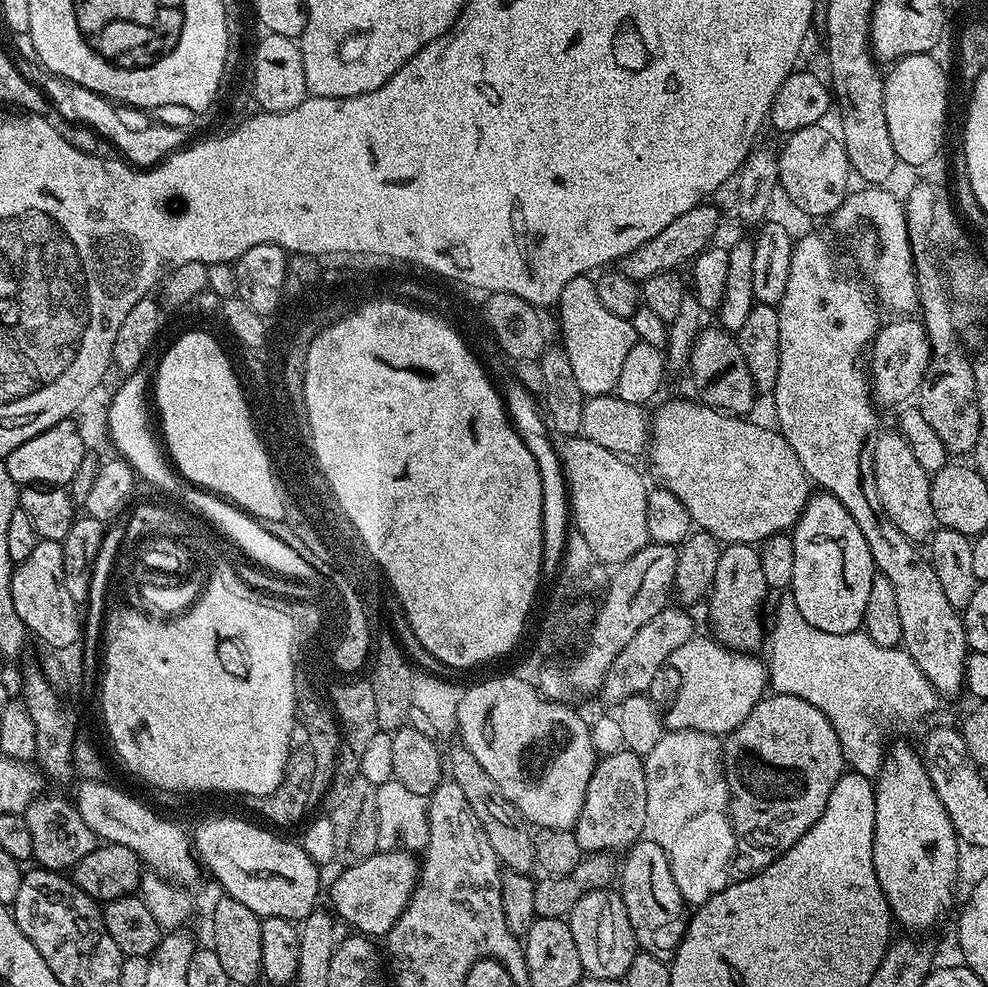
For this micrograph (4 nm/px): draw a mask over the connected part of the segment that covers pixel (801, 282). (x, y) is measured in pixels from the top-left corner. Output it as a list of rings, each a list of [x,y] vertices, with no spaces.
[[[812,230],[806,236],[801,236],[792,245],[792,261],[790,262],[790,278],[786,278],[786,294],[780,299],[780,303],[776,308],[778,314],[778,342],[780,343],[780,361],[778,362],[778,378],[776,385],[772,388],[770,399],[776,407],[775,427],[784,435],[788,445],[794,450],[794,454],[798,454],[798,462],[802,462],[804,473],[808,476],[809,481],[817,489],[828,492],[834,498],[838,498],[838,502],[842,502],[842,506],[846,506],[846,510],[850,510],[850,518],[854,518],[854,522],[858,522],[858,530],[862,530],[862,538],[866,538],[866,546],[870,546],[870,554],[876,563],[876,570],[879,575],[890,578],[890,582],[894,585],[894,594],[898,597],[898,614],[902,618],[902,647],[908,652],[910,658],[918,664],[918,668],[922,670],[926,678],[933,684],[933,688],[941,697],[956,696],[962,692],[964,688],[964,663],[968,661],[970,649],[968,647],[968,639],[964,633],[964,622],[961,613],[954,607],[950,606],[950,601],[946,599],[946,593],[942,591],[942,586],[938,583],[938,574],[932,568],[932,561],[927,555],[924,556],[919,552],[917,545],[909,540],[906,534],[902,534],[902,530],[898,530],[898,526],[894,526],[894,522],[890,522],[884,517],[884,511],[880,508],[878,502],[878,490],[874,486],[874,466],[872,465],[872,455],[874,454],[874,442],[878,433],[881,431],[882,425],[876,417],[878,411],[877,405],[874,403],[874,397],[870,391],[870,376],[860,365],[860,359],[865,359],[866,353],[869,351],[872,340],[876,337],[877,332],[882,327],[882,319],[876,313],[878,309],[878,301],[875,292],[859,275],[851,276],[846,269],[840,268],[840,264],[836,261],[836,252],[832,249],[832,244],[824,236],[819,236],[818,231]]]

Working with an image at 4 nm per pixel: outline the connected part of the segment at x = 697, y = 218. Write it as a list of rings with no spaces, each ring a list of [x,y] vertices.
[[[705,202],[686,210],[679,218],[674,218],[662,234],[654,234],[650,242],[642,242],[638,250],[626,254],[618,262],[618,270],[631,280],[643,282],[659,272],[674,272],[683,269],[689,262],[696,259],[705,248],[713,243],[716,231],[720,228],[720,212],[712,205]]]

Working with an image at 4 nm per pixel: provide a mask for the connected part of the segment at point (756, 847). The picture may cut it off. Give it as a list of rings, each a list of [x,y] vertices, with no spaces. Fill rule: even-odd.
[[[768,694],[765,695],[756,705],[754,710],[743,722],[741,722],[734,731],[729,732],[722,744],[722,759],[724,762],[724,777],[728,787],[728,816],[732,819],[732,829],[736,835],[736,855],[732,858],[730,865],[730,876],[733,881],[745,880],[751,876],[757,876],[766,866],[774,863],[778,857],[783,856],[818,818],[826,810],[826,802],[830,802],[830,790],[834,790],[834,782],[846,771],[846,765],[843,758],[842,746],[839,745],[838,734],[835,733],[834,726],[827,720],[826,714],[818,710],[818,706],[812,706],[809,702],[803,701],[802,698],[788,697],[782,695]]]

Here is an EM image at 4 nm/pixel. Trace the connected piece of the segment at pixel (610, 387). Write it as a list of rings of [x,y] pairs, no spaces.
[[[591,275],[570,278],[570,282],[566,282],[566,290],[562,290],[560,295],[558,311],[560,311],[560,336],[564,339],[561,340],[562,346],[566,350],[566,358],[570,358],[574,378],[578,381],[578,390],[582,390],[585,397],[615,393],[618,374],[622,370],[626,353],[637,341],[631,319],[618,314],[610,314],[610,310],[606,310],[602,298],[598,298],[596,281]]]

